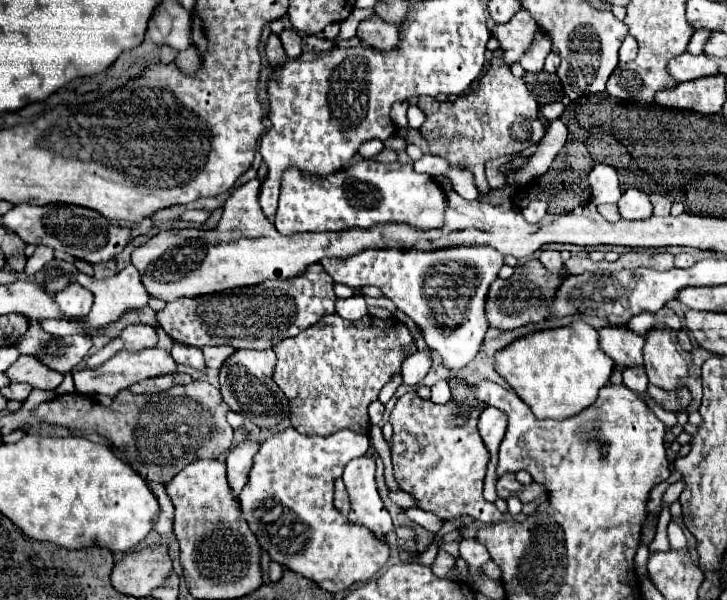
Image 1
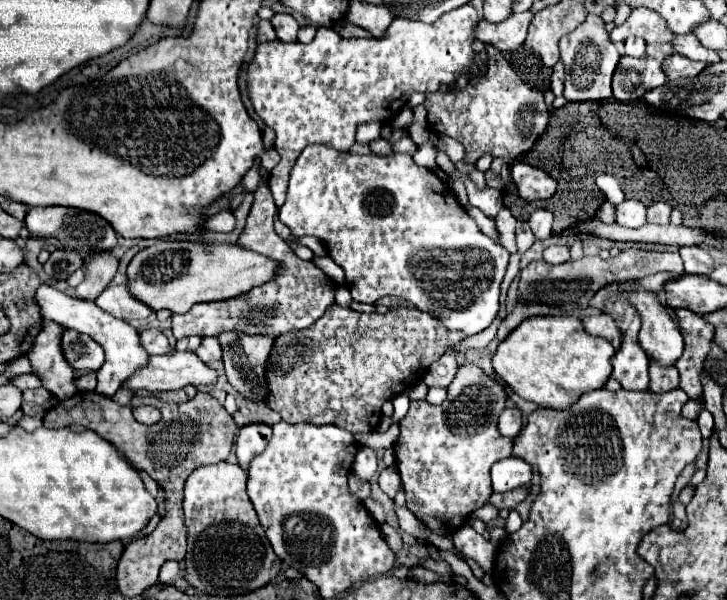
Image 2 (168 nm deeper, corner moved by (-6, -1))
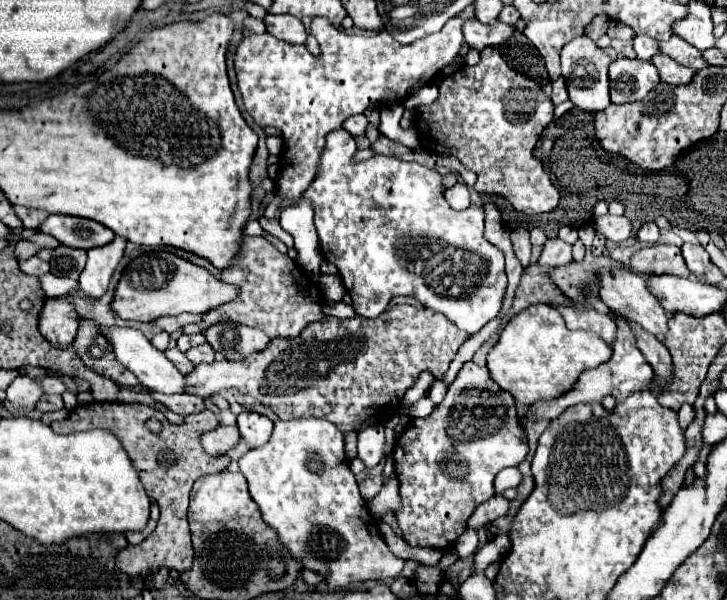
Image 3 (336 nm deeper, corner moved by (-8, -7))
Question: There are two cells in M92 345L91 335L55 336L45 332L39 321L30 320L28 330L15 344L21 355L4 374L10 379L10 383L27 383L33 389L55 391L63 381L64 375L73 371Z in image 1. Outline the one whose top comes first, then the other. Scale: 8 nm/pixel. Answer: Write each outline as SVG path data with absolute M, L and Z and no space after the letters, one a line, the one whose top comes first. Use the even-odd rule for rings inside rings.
M30 320L28 330L18 338L15 348L21 355L33 356L48 368L66 375L66 373L72 372L74 367L84 359L84 355L92 348L92 345L91 335L55 336L45 332L39 321Z
M20 355L4 374L10 383L27 383L33 389L44 391L55 391L65 377L65 374L48 368L37 358L28 355Z

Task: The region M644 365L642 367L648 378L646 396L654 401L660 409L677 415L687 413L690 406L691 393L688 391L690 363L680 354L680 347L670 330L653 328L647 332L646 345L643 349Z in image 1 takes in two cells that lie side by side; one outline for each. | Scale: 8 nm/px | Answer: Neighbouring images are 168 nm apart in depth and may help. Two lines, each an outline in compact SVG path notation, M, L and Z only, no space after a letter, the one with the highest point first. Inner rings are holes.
M653 328L647 332L643 358L642 369L645 370L650 384L665 390L665 393L679 393L680 389L687 389L690 363L680 354L680 347L670 330Z
M648 383L646 396L648 400L654 401L660 409L677 415L687 413L690 406L691 393L688 389L680 389L679 393L665 393L665 390Z

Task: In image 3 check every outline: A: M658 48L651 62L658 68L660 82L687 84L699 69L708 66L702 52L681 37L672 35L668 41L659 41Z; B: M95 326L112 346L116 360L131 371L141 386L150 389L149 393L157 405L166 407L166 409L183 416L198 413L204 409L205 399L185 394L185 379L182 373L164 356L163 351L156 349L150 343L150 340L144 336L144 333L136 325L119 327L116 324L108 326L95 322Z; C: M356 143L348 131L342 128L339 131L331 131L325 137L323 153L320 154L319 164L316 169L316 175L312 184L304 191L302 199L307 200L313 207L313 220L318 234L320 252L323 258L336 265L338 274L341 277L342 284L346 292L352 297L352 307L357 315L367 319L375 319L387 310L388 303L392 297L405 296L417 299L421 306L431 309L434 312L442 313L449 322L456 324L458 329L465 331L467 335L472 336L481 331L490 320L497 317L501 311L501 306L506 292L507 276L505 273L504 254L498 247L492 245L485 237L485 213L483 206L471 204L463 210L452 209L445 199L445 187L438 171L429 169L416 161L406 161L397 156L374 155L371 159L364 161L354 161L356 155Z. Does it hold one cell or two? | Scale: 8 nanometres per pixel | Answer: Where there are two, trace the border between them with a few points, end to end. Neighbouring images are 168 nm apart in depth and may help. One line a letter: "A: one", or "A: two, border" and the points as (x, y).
A: two, border (659, 52), (668, 54), (677, 62), (692, 68), (696, 72)
B: two, border (149, 392), (156, 390), (168, 394), (184, 393)
C: one

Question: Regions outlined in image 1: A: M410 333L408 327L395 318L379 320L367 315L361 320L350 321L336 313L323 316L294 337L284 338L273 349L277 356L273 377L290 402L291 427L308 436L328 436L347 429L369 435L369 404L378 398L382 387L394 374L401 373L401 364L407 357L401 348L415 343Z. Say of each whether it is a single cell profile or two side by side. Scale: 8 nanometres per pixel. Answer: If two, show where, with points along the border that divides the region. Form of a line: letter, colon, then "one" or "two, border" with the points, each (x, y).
A: one

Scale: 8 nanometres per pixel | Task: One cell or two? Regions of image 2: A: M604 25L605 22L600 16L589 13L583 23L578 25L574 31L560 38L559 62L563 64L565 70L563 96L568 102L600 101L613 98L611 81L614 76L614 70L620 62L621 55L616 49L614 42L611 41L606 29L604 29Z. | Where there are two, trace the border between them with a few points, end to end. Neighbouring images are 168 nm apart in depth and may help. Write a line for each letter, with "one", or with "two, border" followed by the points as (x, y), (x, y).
A: one

